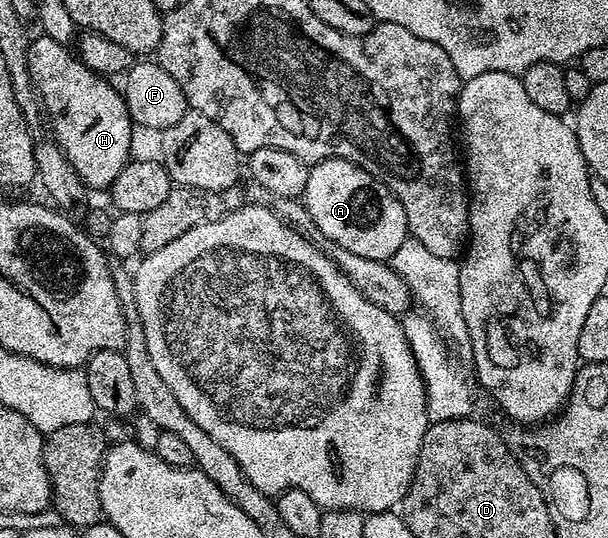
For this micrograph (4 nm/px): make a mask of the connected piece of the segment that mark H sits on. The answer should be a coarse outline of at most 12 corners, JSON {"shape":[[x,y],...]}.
{"shape":[[41,34],[29,73],[44,119],[90,189],[130,159],[124,95]]}

